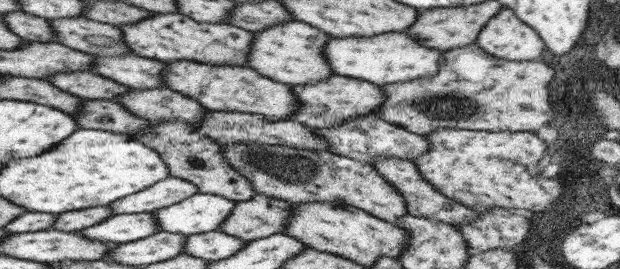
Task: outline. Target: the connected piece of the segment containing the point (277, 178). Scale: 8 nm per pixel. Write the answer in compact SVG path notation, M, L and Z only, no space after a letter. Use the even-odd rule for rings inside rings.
M221 143L226 162L251 182L253 193L286 202L331 202L356 207L377 219L395 224L408 213L403 197L370 164L330 151L293 149L264 143Z

